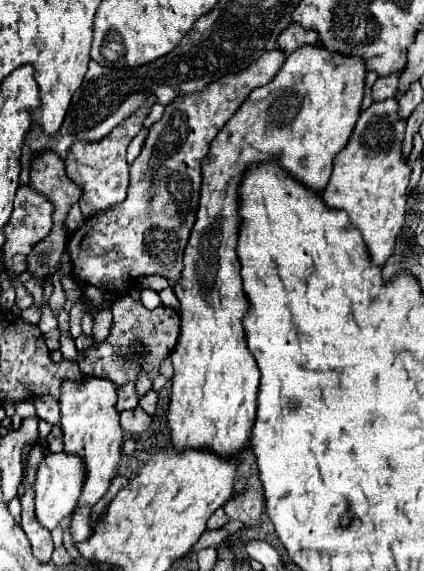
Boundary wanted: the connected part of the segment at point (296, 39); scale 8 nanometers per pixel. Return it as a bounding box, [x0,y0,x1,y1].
[277,23,317,55]

